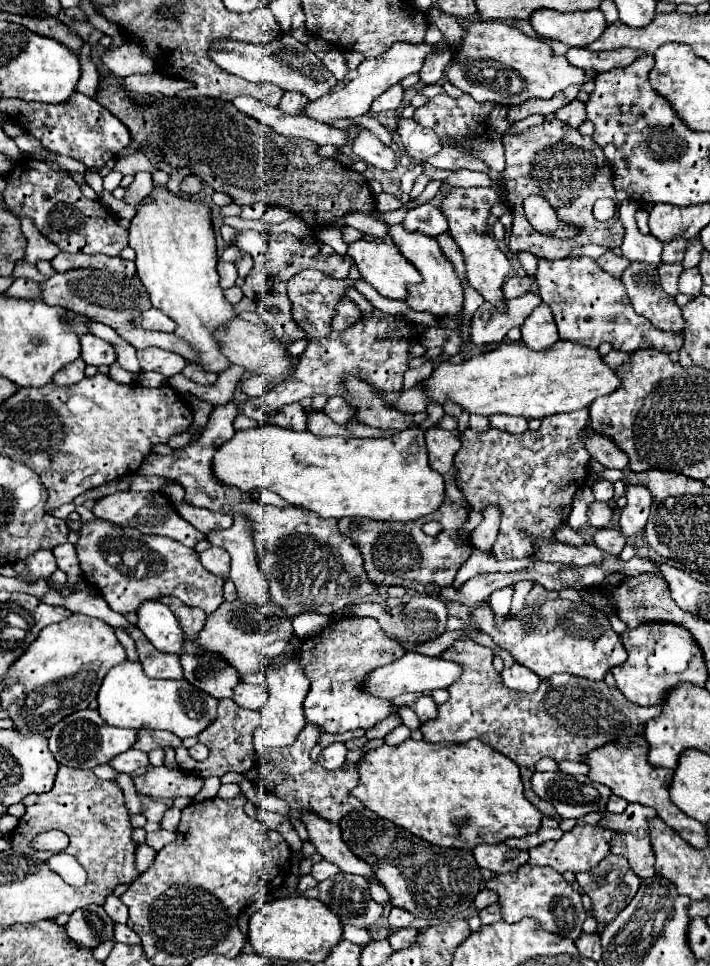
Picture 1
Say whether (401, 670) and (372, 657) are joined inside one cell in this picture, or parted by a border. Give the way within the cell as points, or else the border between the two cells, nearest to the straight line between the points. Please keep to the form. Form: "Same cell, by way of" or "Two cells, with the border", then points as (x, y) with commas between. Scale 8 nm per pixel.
Two cells, with the border (364, 684), (371, 672), (374, 672), (378, 667), (396, 662), (406, 654), (406, 651)

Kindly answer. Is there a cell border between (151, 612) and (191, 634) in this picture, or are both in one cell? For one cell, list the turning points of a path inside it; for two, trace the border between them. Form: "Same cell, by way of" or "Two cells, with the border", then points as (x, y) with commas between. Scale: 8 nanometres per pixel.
Two cells, with the border (160, 601), (165, 606), (169, 606), (173, 614), (179, 619), (179, 624), (186, 640)

